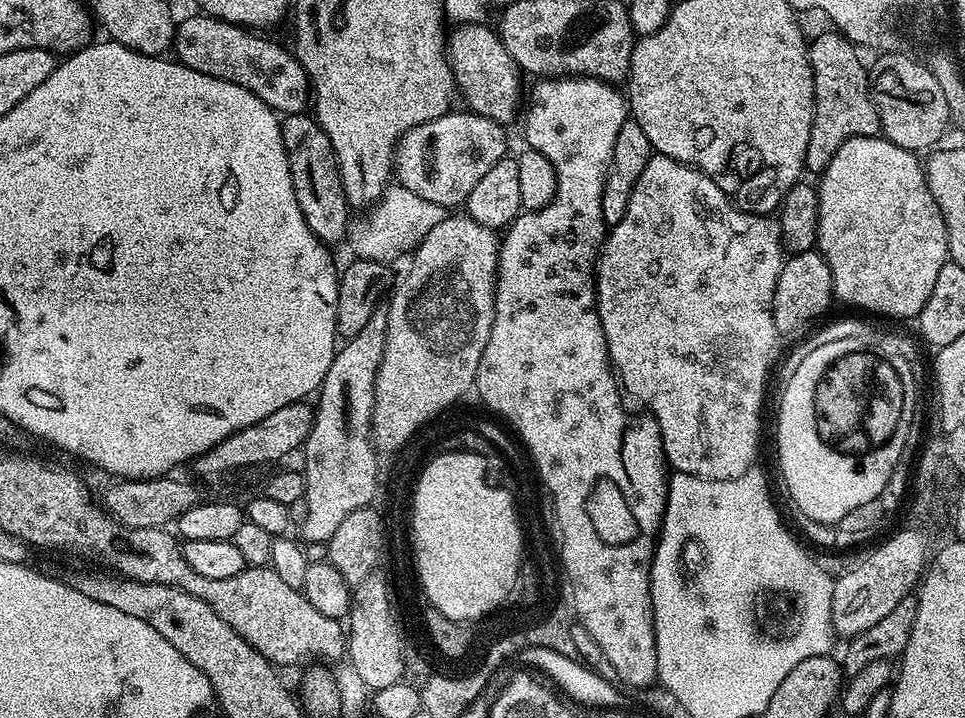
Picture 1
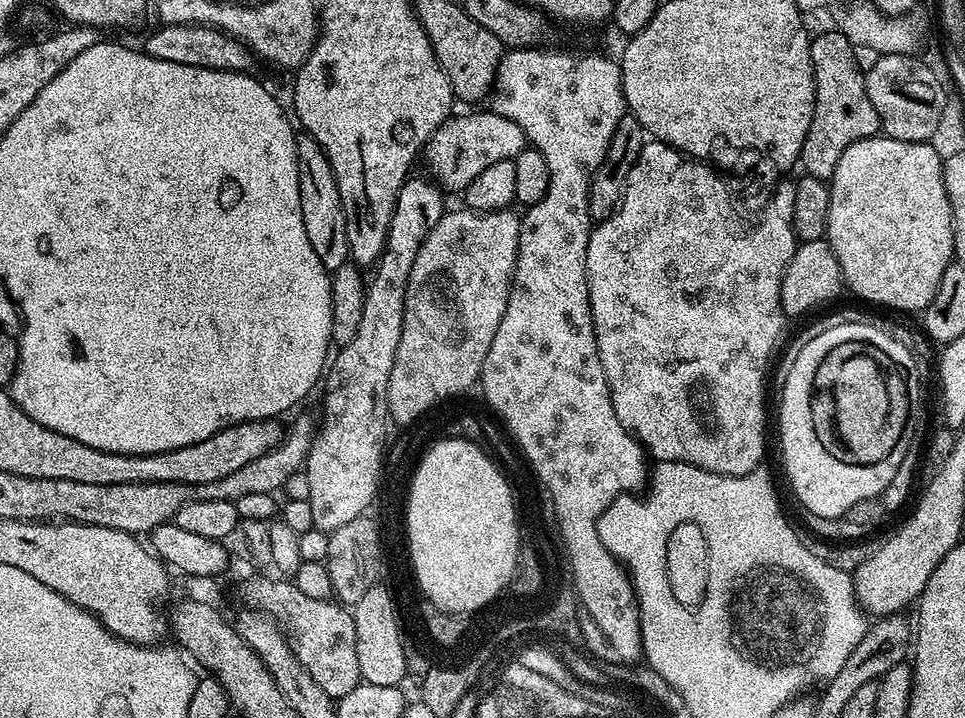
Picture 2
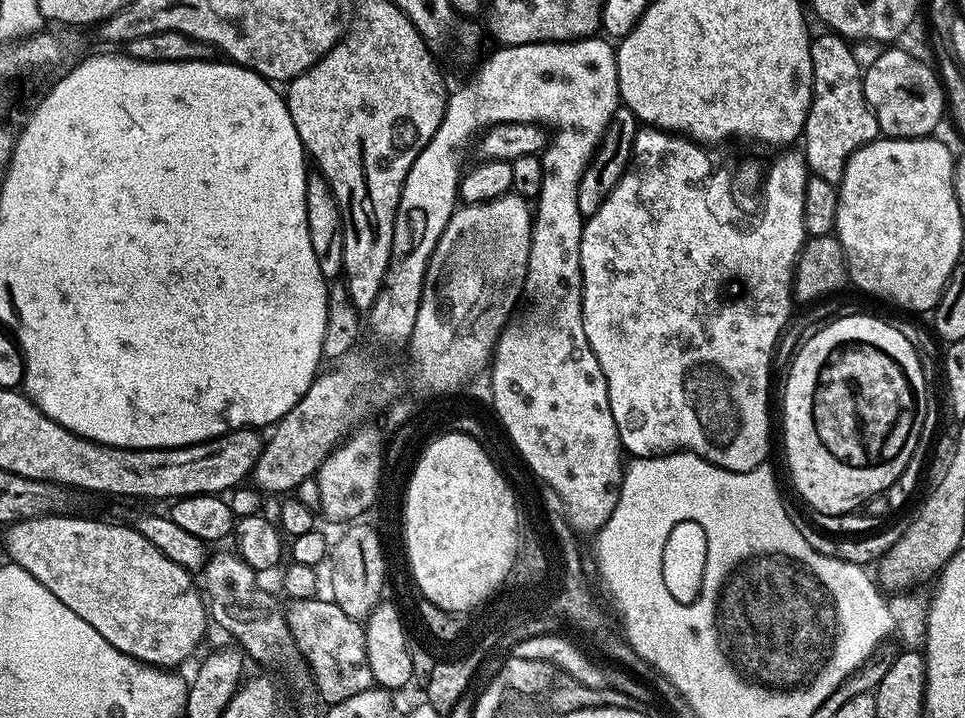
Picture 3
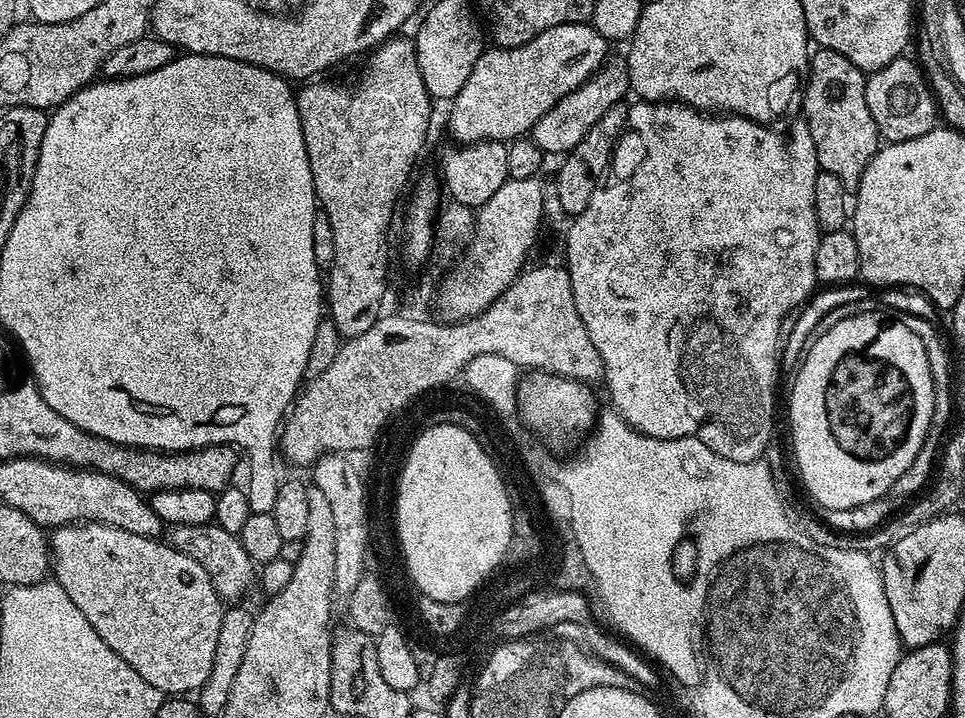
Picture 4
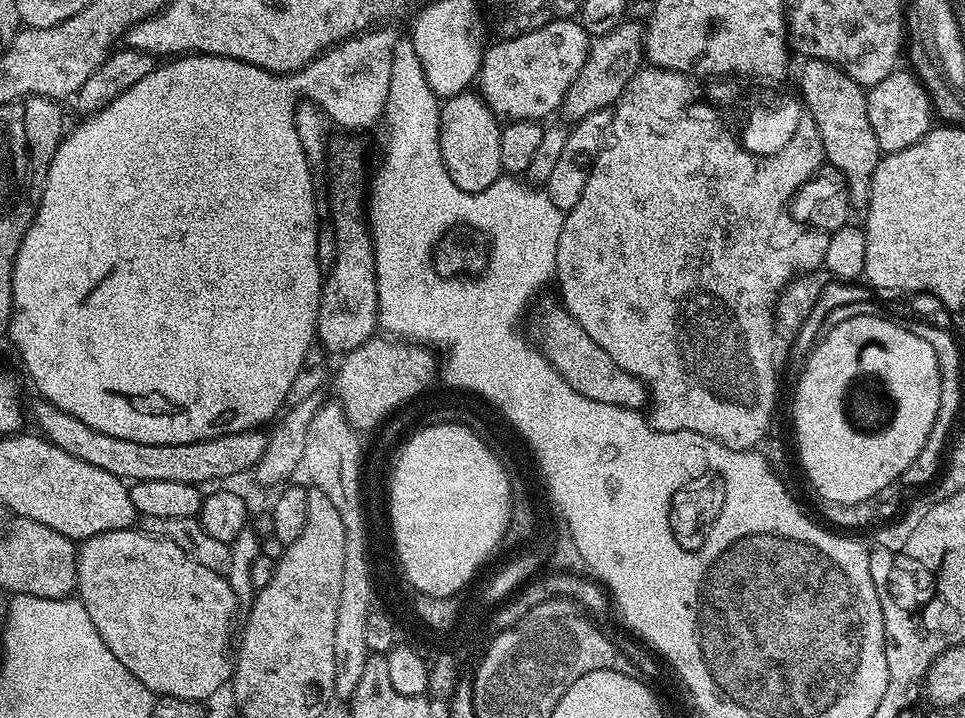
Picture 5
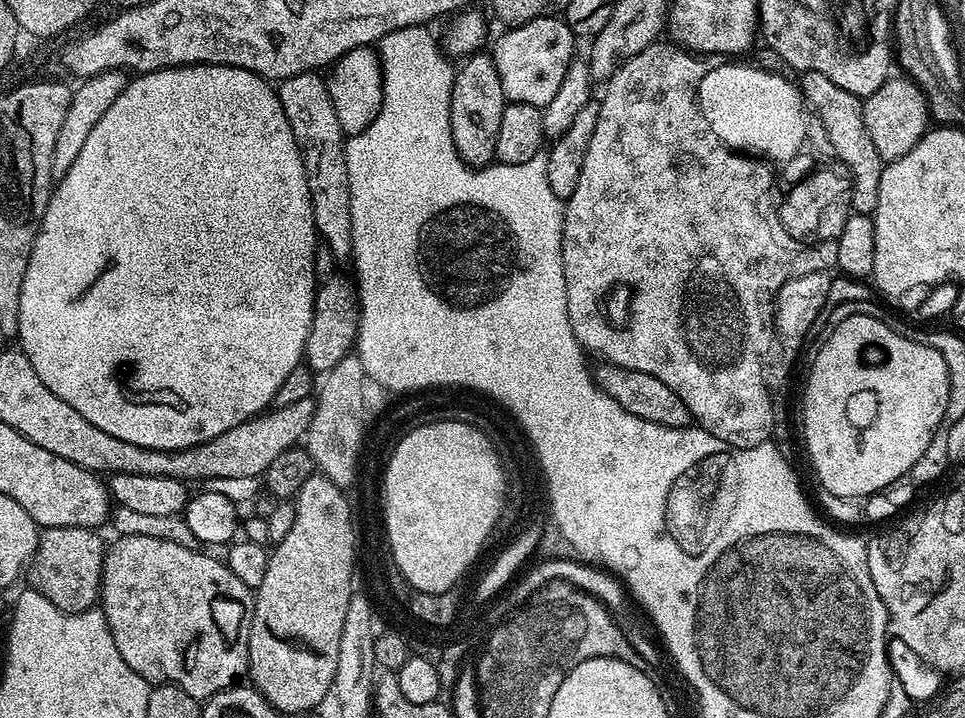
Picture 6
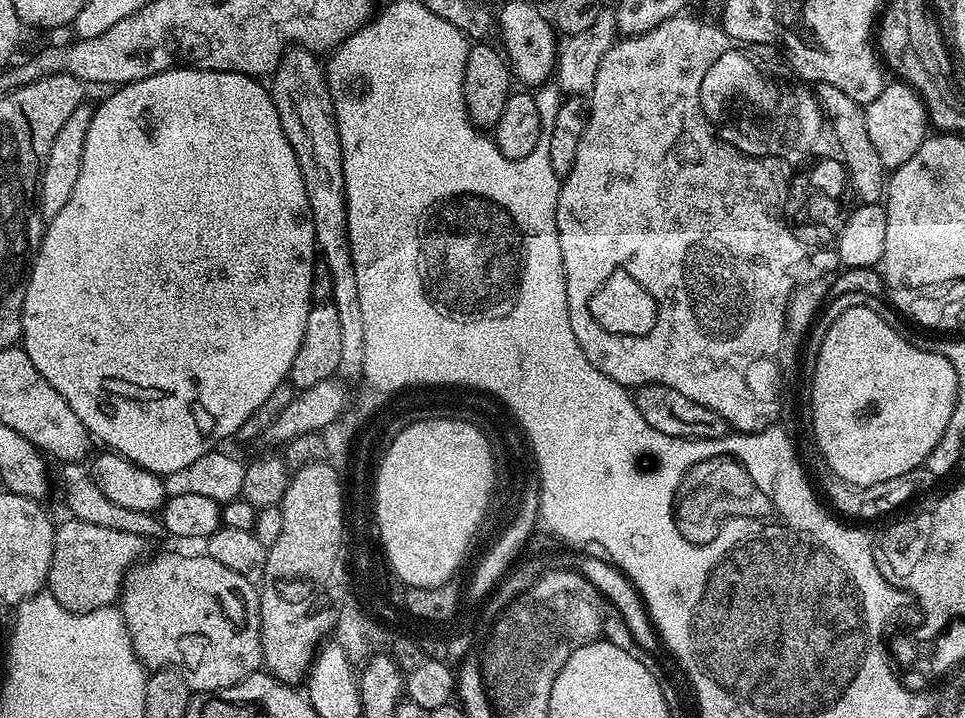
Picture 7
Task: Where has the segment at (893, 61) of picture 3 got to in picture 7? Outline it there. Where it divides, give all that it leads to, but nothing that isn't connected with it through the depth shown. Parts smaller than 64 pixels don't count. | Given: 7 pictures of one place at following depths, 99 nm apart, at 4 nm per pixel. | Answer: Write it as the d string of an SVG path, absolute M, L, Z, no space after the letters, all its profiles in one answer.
M903 82L885 83L882 94L864 108L864 117L866 134L870 134L870 143L878 158L882 158L885 170L895 170L902 166L902 162L910 162L910 158L914 158L914 150L922 146L930 132L928 111L924 109L920 95Z

